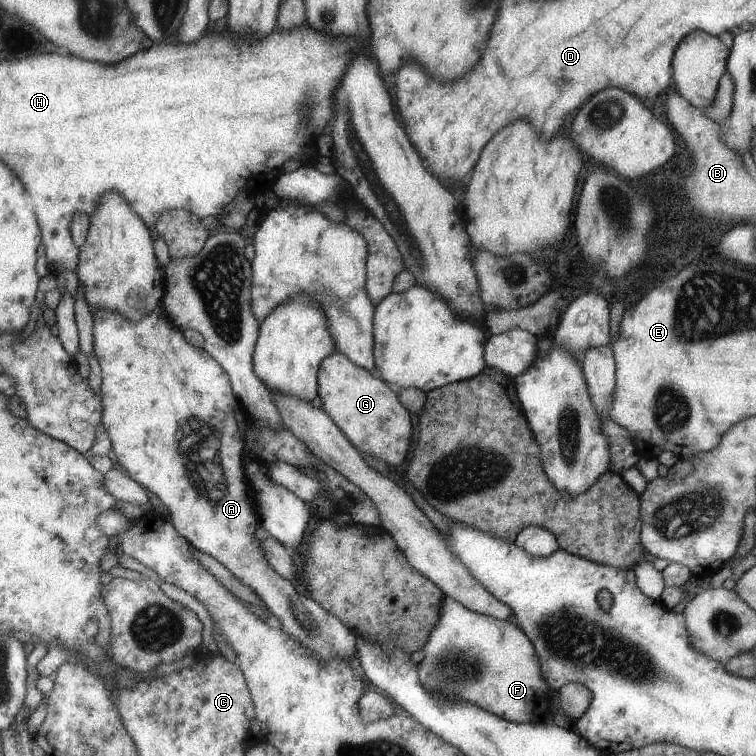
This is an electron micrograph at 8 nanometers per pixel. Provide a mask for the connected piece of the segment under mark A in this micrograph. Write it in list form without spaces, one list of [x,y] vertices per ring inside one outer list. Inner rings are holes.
[[[161,302],[139,321],[130,321],[112,309],[97,309],[92,311],[92,322],[92,354],[101,367],[99,389],[104,406],[103,427],[122,470],[136,484],[159,497],[182,538],[249,586],[277,619],[291,626],[295,620],[302,622],[303,628],[287,628],[291,637],[310,649],[318,659],[329,660],[338,655],[349,661],[355,651],[355,634],[319,604],[301,596],[291,582],[278,576],[271,569],[262,545],[253,538],[257,528],[257,504],[245,480],[246,472],[243,472],[247,418],[243,408],[237,408],[239,402],[222,366],[209,353],[185,341],[183,331],[170,320]]]

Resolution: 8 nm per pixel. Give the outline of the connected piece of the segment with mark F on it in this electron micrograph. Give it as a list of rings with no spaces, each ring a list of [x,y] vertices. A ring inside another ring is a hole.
[[[445,596],[440,609],[440,620],[428,637],[423,648],[424,656],[418,666],[421,668],[420,683],[428,690],[443,695],[446,699],[473,701],[486,712],[497,714],[511,723],[544,723],[549,717],[549,688],[542,678],[537,654],[529,638],[512,620],[499,621],[493,617],[479,615],[455,603]]]

